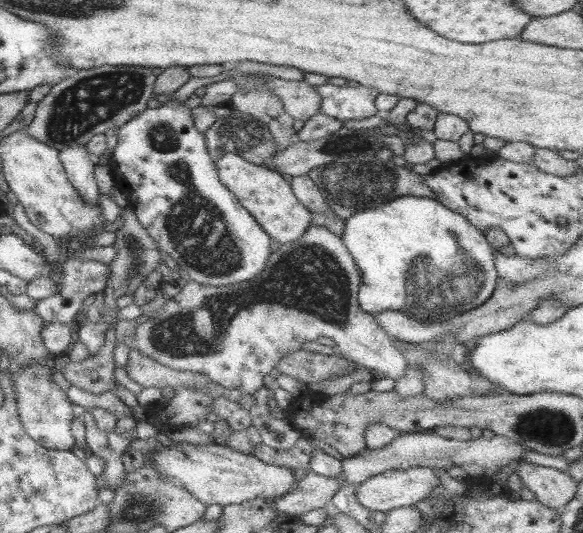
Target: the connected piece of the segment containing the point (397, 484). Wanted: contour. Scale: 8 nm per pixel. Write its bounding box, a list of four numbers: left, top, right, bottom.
[356,467,441,513]

